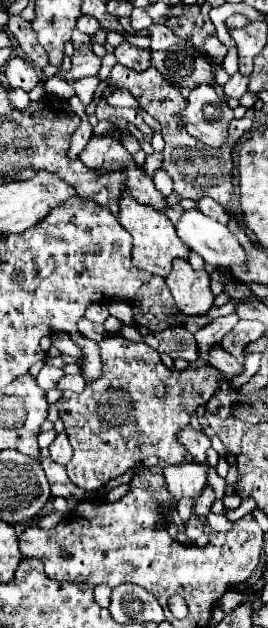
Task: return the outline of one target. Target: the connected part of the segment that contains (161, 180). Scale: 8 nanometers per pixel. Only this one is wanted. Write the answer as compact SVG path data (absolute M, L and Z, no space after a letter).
M158 169L152 181L154 181L156 189L158 189L164 197L168 197L168 195L172 193L172 179L166 175L166 171L164 171L164 169Z

